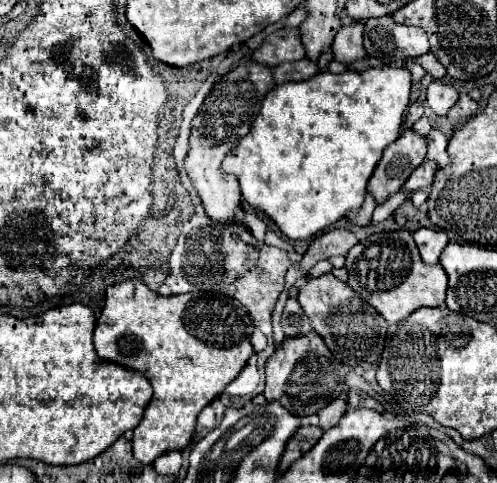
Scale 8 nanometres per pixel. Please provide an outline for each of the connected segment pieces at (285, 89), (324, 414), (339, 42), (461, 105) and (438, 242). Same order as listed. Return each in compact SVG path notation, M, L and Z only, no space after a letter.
M396 66L344 74L324 72L304 82L280 84L268 92L250 132L224 158L222 170L238 178L244 202L272 218L286 238L312 238L348 210L356 210L362 204L366 182L382 158L382 150L400 134L402 116L410 100L410 86L410 72Z
M336 398L336 400L332 400L332 402L328 402L328 406L324 406L320 412L318 412L318 418L320 418L320 428L326 432L326 430L330 430L332 426L336 426L338 424L338 420L342 418L342 414L344 414L344 410L346 410L346 400L344 398Z
M352 24L352 26L344 26L336 34L336 40L332 44L334 60L344 62L344 64L352 64L352 62L366 56L364 46L362 46L362 30L364 30L362 24Z
M460 94L458 102L448 112L448 120L452 120L452 122L466 122L476 112L478 112L478 104L468 94Z
M418 228L414 232L414 242L416 242L418 250L420 250L420 256L422 256L424 264L438 264L440 254L448 246L448 236L444 232L440 232L440 230Z

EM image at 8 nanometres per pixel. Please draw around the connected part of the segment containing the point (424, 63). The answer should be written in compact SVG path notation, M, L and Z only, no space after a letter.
M428 52L428 54L420 56L420 58L416 58L416 62L418 62L434 80L442 80L442 78L446 76L446 68L438 62L436 56L432 56L432 52Z

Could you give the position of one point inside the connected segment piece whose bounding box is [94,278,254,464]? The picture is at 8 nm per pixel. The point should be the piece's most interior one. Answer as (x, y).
(189, 347)

